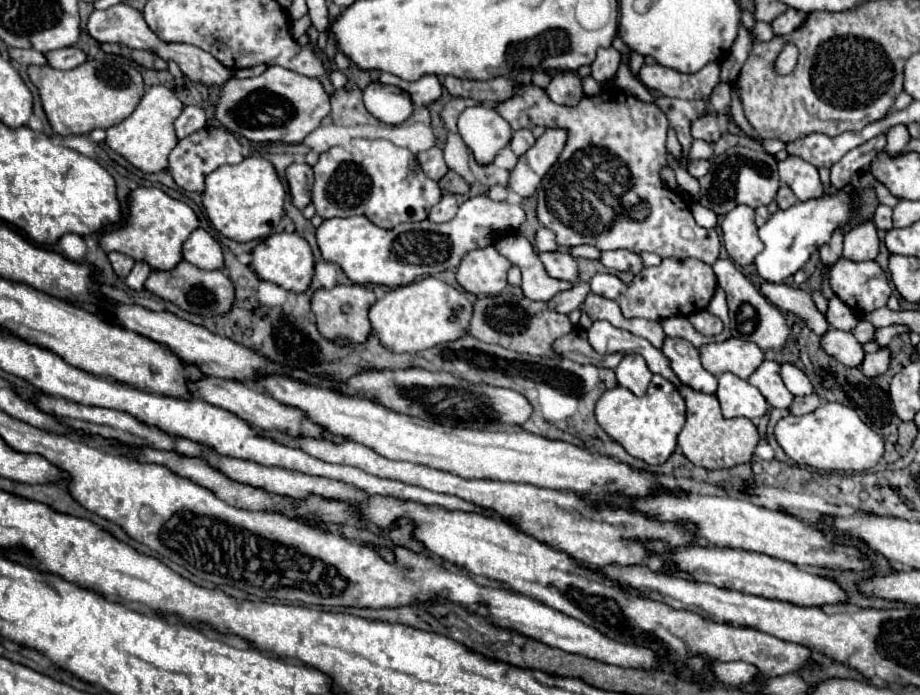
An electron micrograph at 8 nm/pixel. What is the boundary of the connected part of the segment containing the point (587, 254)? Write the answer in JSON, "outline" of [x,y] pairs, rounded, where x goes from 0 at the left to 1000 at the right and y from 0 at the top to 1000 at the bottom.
{"outline":[[[623,354],[618,357],[618,365],[623,371],[651,371],[653,360],[649,360],[647,354]]]}

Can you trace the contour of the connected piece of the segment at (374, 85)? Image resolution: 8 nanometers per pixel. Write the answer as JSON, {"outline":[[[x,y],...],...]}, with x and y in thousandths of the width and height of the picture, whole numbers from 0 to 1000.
{"outline":[[[403,118],[395,129],[397,155],[418,178],[436,178],[449,161],[449,147],[445,135],[432,124],[421,124],[414,118]]]}

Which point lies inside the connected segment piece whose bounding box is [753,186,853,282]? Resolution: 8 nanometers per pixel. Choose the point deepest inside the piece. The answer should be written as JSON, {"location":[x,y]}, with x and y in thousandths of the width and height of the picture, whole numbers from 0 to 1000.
{"location":[859,340]}

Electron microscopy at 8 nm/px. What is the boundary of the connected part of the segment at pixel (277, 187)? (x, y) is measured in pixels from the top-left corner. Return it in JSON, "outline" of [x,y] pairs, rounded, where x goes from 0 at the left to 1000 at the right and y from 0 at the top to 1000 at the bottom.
{"outline":[[[271,224],[253,239],[238,239],[223,256],[223,273],[218,279],[221,296],[229,322],[247,342],[255,348],[286,345],[303,322],[308,311],[310,271],[301,256],[299,242],[288,227]]]}

